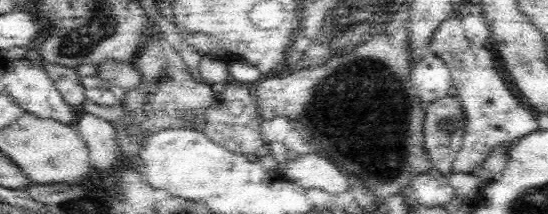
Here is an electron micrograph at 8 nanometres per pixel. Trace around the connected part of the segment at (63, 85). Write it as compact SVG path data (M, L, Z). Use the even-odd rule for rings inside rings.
M43 61L40 65L53 80L55 87L61 92L65 103L69 107L79 109L79 105L86 98L85 88L74 68L60 66Z

